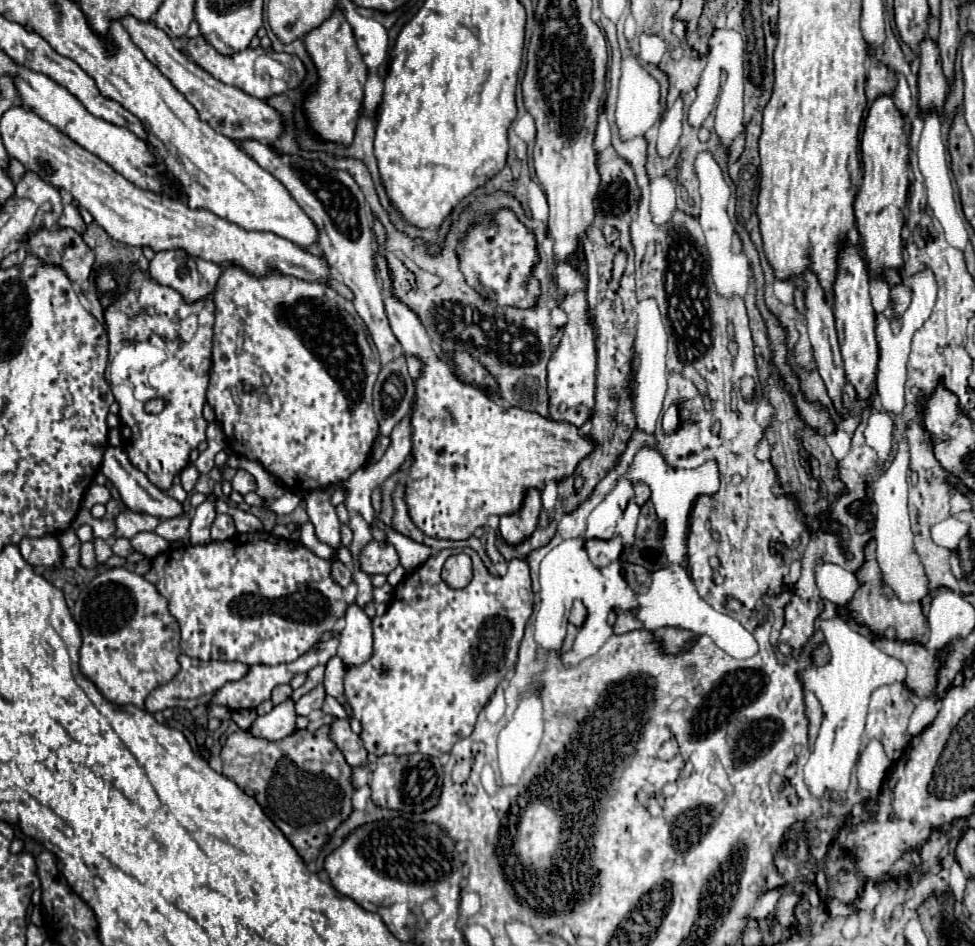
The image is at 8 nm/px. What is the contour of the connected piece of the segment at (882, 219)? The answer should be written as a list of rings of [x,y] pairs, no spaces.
[[[879,96],[865,118],[861,136],[863,184],[855,198],[855,224],[863,236],[865,260],[871,272],[903,266],[901,228],[905,218],[905,194],[909,188],[909,128],[895,106],[893,96]]]

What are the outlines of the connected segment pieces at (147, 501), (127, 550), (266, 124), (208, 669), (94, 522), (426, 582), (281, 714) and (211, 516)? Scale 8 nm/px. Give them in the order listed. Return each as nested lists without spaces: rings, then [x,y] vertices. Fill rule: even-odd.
[[[109,446],[109,448],[105,450],[105,456],[103,456],[101,472],[103,472],[103,474],[113,482],[113,486],[119,490],[121,500],[123,500],[123,504],[125,504],[129,510],[133,510],[133,512],[145,512],[145,514],[151,514],[151,516],[157,516],[157,518],[179,518],[179,516],[185,514],[183,504],[177,502],[175,498],[171,498],[169,494],[161,492],[155,484],[151,484],[149,478],[147,478],[145,474],[141,474],[141,470],[137,470],[137,468],[129,462],[125,450]]]
[[[117,538],[115,542],[113,542],[113,552],[117,554],[117,556],[129,556],[129,554],[133,554],[133,548],[131,548],[131,544],[129,544],[129,540],[127,538]]]
[[[125,14],[125,16],[121,16],[121,24],[129,32],[131,40],[143,50],[147,60],[151,60],[161,70],[161,74],[171,80],[171,84],[197,108],[199,116],[213,130],[217,130],[219,134],[225,134],[231,140],[249,140],[249,138],[253,138],[253,140],[267,142],[267,144],[273,144],[283,136],[285,126],[283,126],[281,114],[273,106],[269,106],[267,102],[263,102],[259,98],[253,98],[253,96],[245,94],[243,90],[239,90],[235,86],[229,86],[229,84],[223,84],[223,82],[215,80],[205,70],[201,70],[197,64],[189,62],[173,46],[171,38],[161,28],[157,28],[155,22],[151,22],[151,20],[143,22],[143,20],[137,20],[131,14]]]
[[[181,654],[179,658],[181,662],[181,670],[179,674],[165,686],[159,686],[157,690],[153,690],[149,694],[149,698],[145,700],[145,710],[147,712],[159,712],[159,710],[165,710],[165,708],[187,708],[187,710],[193,710],[199,706],[207,706],[211,696],[221,688],[225,686],[227,682],[237,682],[241,678],[245,678],[245,674],[249,672],[249,666],[247,664],[241,664],[241,662],[203,662],[203,660],[197,660],[197,658],[189,658],[185,654]]]
[[[91,518],[87,520],[91,522],[91,528],[93,528],[93,534],[95,538],[101,538],[101,540],[109,540],[113,534],[115,534],[115,520],[97,520],[97,518]]]
[[[443,549],[415,572],[409,572],[401,586],[395,588],[387,612],[373,618],[373,658],[361,666],[347,668],[345,674],[345,696],[363,726],[361,740],[367,752],[377,756],[413,752],[441,756],[449,752],[457,740],[471,736],[481,708],[515,668],[519,642],[533,612],[531,608],[533,592],[527,560],[511,560],[509,572],[499,578],[487,572],[475,550]],[[459,552],[465,552],[473,560],[473,578],[465,588],[455,590],[443,582],[441,570],[445,560]],[[383,668],[389,672],[381,674]]]
[[[287,698],[285,702],[277,704],[271,712],[259,716],[251,726],[251,734],[257,734],[269,740],[281,740],[295,730],[295,720],[297,720],[295,702]]]
[[[208,495],[207,500],[201,506],[197,506],[195,516],[191,518],[191,526],[189,526],[189,544],[203,546],[211,542],[210,529],[216,517],[216,500],[214,495]]]

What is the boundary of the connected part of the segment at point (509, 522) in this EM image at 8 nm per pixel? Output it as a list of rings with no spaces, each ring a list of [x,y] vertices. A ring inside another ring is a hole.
[[[529,490],[529,494],[525,496],[525,506],[521,506],[521,510],[517,514],[501,516],[499,532],[501,532],[503,540],[509,546],[517,546],[517,544],[525,542],[527,538],[531,538],[531,534],[535,532],[535,528],[539,524],[541,510],[543,510],[541,492]]]

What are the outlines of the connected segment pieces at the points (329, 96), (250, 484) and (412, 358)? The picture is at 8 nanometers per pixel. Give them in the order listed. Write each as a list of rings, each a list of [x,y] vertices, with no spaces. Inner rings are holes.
[[[335,8],[327,20],[323,20],[317,28],[305,34],[305,48],[309,56],[313,58],[317,72],[319,72],[319,84],[317,88],[311,88],[309,94],[303,100],[303,110],[309,118],[309,126],[323,138],[331,142],[351,144],[355,124],[359,118],[361,102],[363,102],[363,86],[367,80],[367,66],[363,62],[363,56],[357,48],[353,30],[343,14],[341,8]]]
[[[237,470],[237,474],[231,480],[231,486],[233,486],[235,492],[239,492],[239,494],[245,496],[245,494],[249,494],[249,492],[255,490],[255,478],[247,470]]]
[[[409,354],[407,356],[407,368],[409,368],[409,374],[411,374],[413,382],[417,382],[419,376],[421,376],[421,358],[417,358],[415,354]]]

